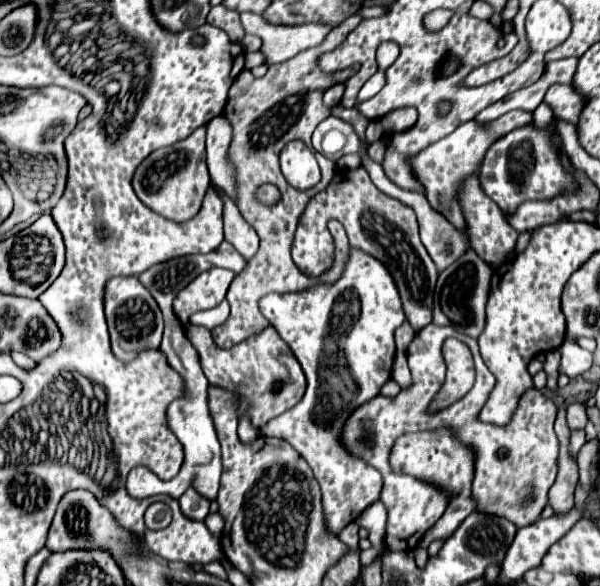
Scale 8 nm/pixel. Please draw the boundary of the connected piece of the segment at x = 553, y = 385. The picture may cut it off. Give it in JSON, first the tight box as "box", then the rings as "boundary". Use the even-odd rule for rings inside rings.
{"box":[543,350,561,390],"boundary":[[[552,350],[545,353],[546,358],[543,369],[547,372],[547,384],[546,387],[550,390],[558,388],[558,377],[559,377],[559,364],[561,361],[561,355],[559,350]]]}

